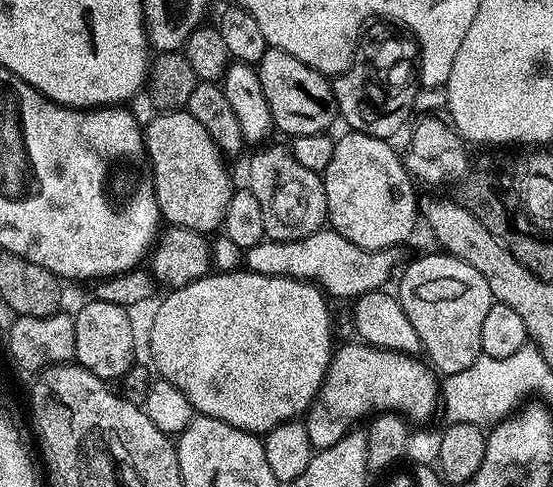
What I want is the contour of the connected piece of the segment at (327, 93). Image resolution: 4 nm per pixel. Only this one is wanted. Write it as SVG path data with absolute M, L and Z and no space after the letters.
M266 47L263 58L255 67L263 86L263 98L267 98L267 106L271 108L273 127L278 133L286 132L286 137L292 138L332 129L333 119L336 121L339 113L330 77L278 48Z

